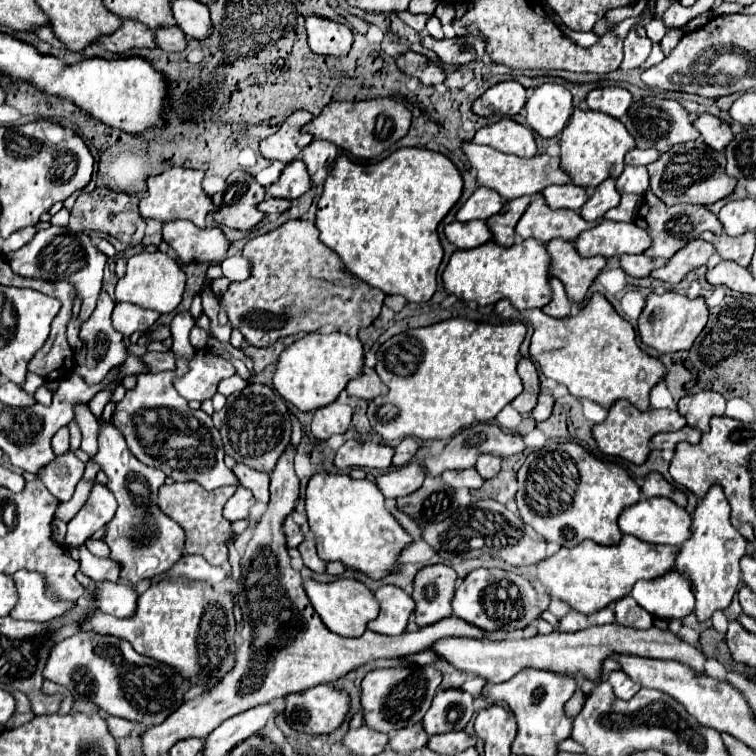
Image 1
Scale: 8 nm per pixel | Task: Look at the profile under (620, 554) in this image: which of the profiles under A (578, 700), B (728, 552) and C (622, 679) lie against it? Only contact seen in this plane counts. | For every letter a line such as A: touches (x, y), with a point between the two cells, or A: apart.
A: apart
B: touches (674, 557)
C: apart

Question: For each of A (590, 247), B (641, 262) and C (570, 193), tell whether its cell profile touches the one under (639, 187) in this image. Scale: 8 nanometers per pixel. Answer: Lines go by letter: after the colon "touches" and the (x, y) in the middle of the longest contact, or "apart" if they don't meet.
A: apart
B: apart
C: apart

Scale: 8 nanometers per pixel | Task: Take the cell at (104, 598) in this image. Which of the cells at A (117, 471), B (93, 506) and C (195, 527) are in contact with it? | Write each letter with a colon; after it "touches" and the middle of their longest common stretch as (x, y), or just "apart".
A: touches (128, 583)
B: apart
C: apart

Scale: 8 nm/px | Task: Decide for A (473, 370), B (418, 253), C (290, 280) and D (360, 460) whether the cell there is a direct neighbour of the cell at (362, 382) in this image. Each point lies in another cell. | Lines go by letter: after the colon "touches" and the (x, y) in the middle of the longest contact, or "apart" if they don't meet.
A: touches (382, 383)
B: apart
C: apart
D: apart

